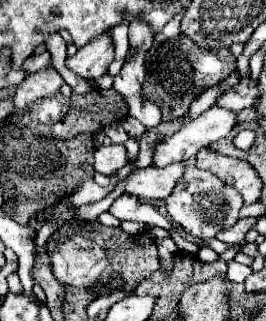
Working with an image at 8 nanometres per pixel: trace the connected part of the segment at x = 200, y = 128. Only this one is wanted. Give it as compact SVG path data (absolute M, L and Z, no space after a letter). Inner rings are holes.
M212 106L198 118L186 122L176 134L166 138L154 154L154 166L168 166L174 162L188 162L202 148L226 138L236 126L232 110Z

